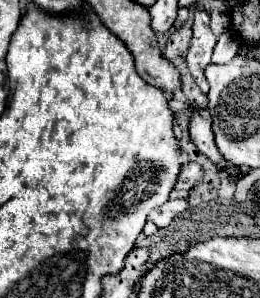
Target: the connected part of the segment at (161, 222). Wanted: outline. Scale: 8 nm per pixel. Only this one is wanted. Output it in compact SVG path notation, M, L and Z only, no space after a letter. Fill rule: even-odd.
M169 200L161 206L157 206L155 210L149 212L149 220L153 224L157 224L157 228L165 228L173 222L175 216L179 216L181 212L187 210L187 200Z

